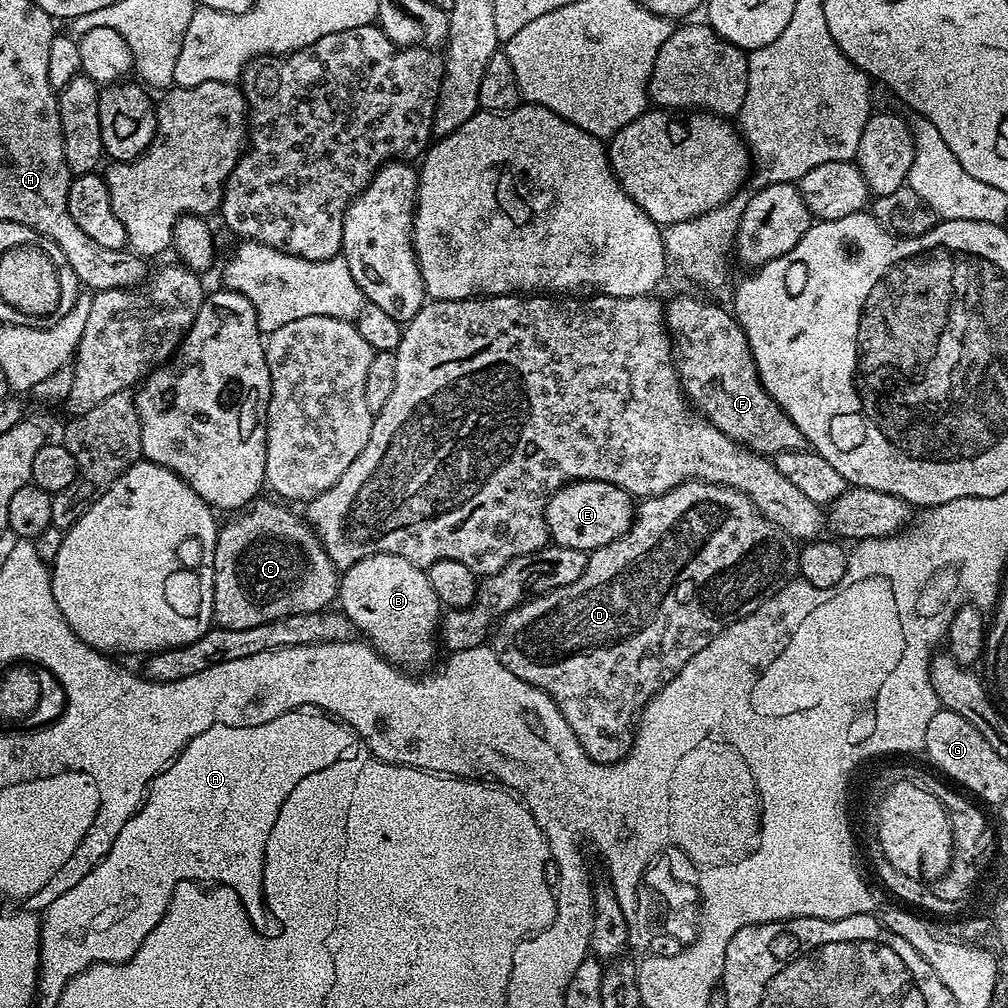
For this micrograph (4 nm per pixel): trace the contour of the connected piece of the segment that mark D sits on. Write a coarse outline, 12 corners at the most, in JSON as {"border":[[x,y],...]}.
{"border":[[746,494],[641,499],[490,647],[613,764],[641,710],[800,576]]}

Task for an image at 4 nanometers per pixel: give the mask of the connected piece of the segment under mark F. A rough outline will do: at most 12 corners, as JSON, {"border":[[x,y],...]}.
{"border":[[667,301],[685,396],[722,434],[775,458],[802,430],[762,386],[727,307]]}

